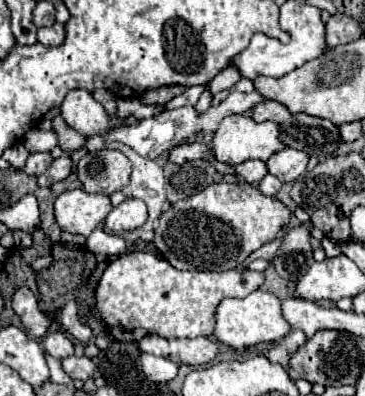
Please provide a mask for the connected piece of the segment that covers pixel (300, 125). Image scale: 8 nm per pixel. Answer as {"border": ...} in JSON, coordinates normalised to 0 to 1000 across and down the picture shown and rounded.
{"border":[[[721,255],[721,260],[699,265],[688,295],[704,311],[710,306],[753,306],[764,316],[764,326],[770,326],[770,361],[781,371],[797,371],[797,376],[814,376],[814,381],[836,381],[836,386],[863,391],[863,396],[896,396],[901,386],[918,386],[923,366],[934,361],[923,316],[912,316],[907,306],[874,301],[874,295],[852,295],[852,290],[836,290],[836,285],[797,285],[781,265],[759,260],[759,255]]]}

